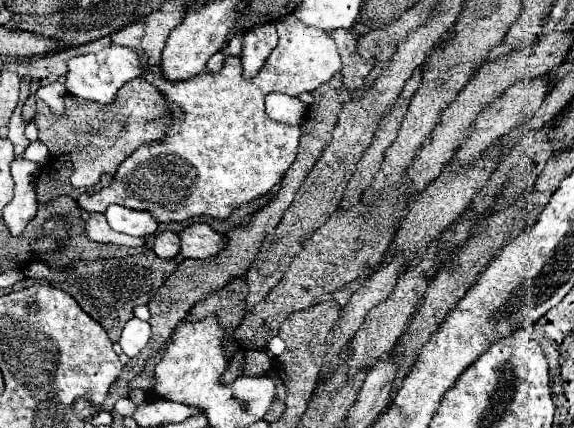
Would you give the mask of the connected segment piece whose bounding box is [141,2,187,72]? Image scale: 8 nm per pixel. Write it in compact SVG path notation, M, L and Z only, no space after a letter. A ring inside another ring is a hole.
M167 2L163 10L157 10L151 14L151 18L145 18L145 34L143 34L143 52L151 64L151 72L155 70L155 64L161 60L161 50L165 46L165 40L169 32L183 20L183 14L187 12L187 6L179 6L179 2Z

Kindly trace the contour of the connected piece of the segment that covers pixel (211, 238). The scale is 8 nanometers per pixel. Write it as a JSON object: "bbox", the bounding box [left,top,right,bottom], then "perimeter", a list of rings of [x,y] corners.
{"bbox":[179,224,223,258],"perimeter":[[[191,224],[179,234],[179,254],[183,258],[207,258],[223,246],[223,234],[217,234],[213,228],[207,224]]]}

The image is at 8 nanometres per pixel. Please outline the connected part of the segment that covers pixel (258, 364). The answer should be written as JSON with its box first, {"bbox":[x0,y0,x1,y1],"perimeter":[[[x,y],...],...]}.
{"bbox":[245,350,271,376],"perimeter":[[[251,350],[251,352],[247,352],[245,364],[247,364],[245,366],[247,376],[261,376],[271,368],[271,358],[261,350]]]}

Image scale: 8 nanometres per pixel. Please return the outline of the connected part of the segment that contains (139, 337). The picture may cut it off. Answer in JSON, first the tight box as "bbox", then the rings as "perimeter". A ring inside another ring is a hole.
{"bbox":[119,318,151,358],"perimeter":[[[131,318],[131,320],[123,326],[119,344],[121,344],[123,352],[125,352],[129,358],[133,358],[133,356],[137,356],[137,354],[145,348],[149,336],[151,336],[149,322],[143,322],[143,320],[139,320],[139,318]]]}

